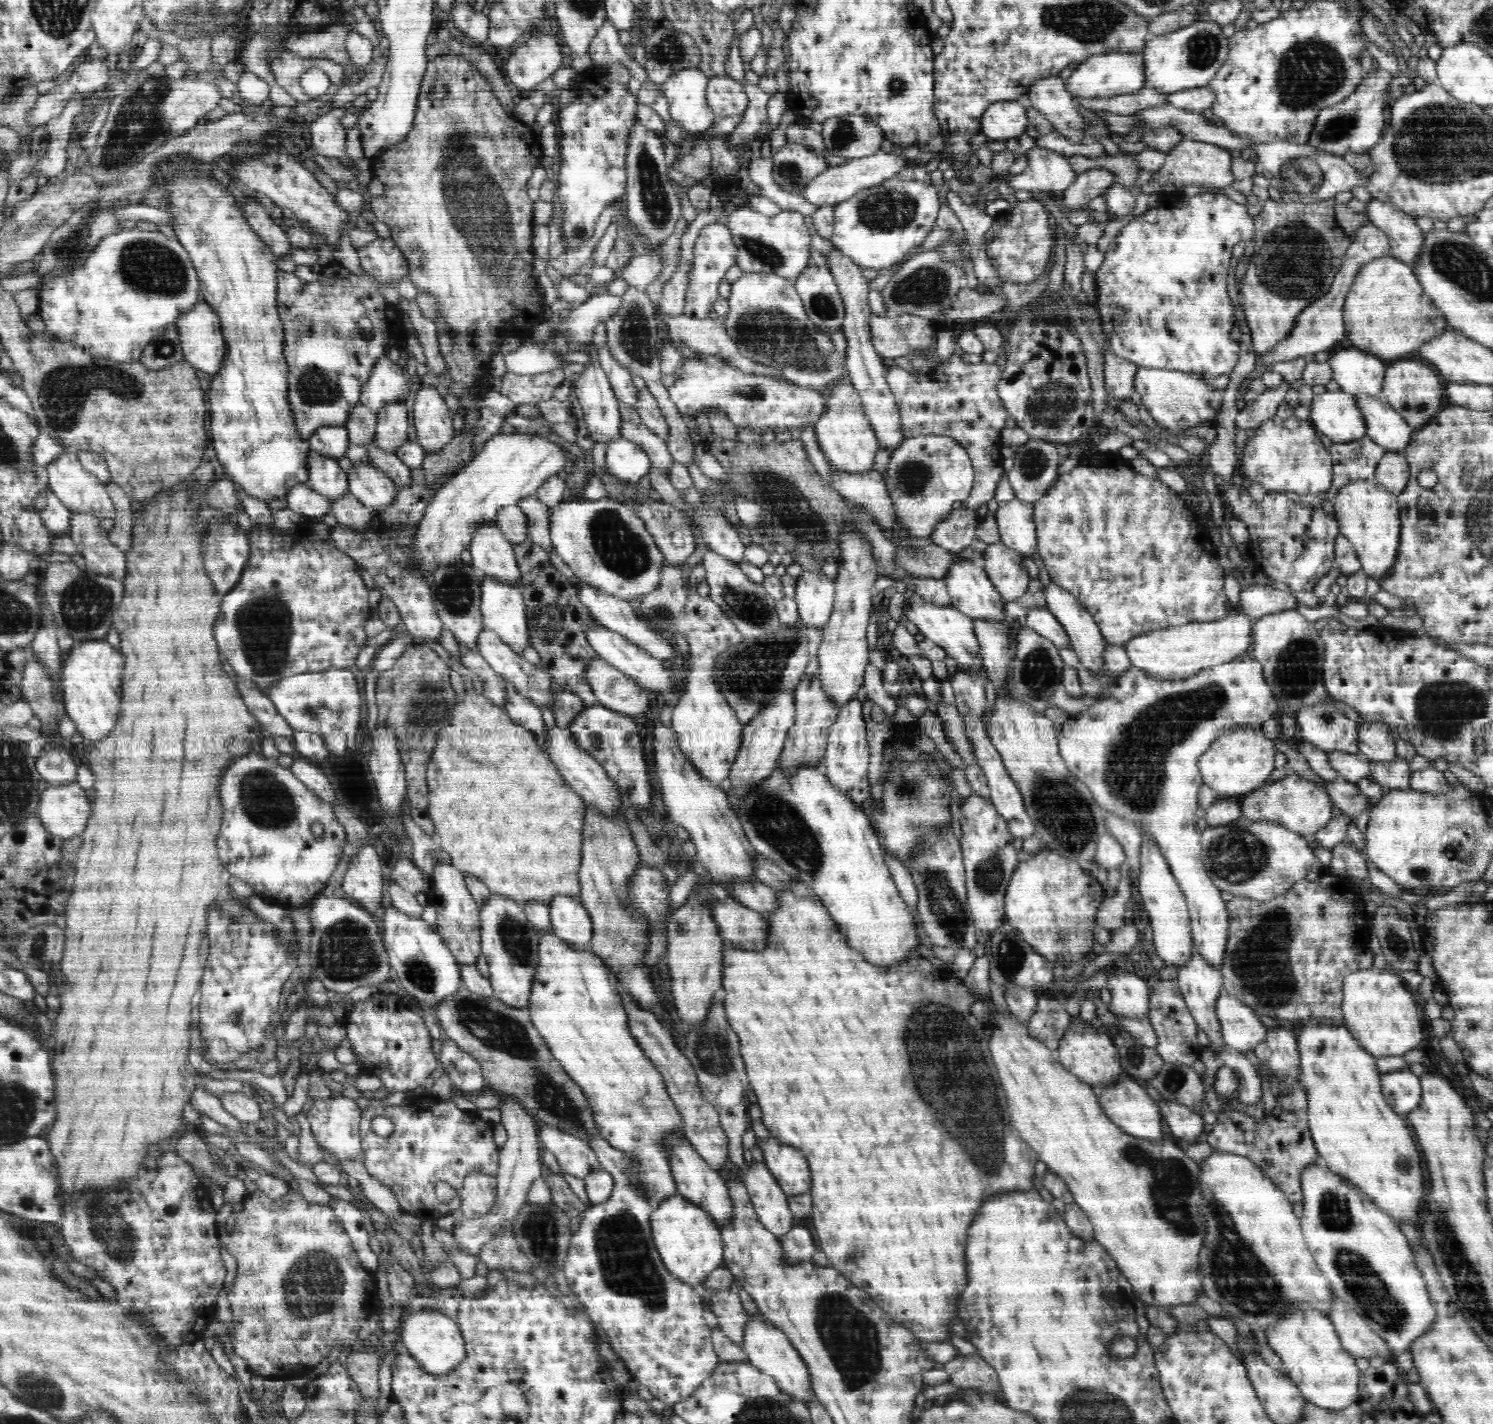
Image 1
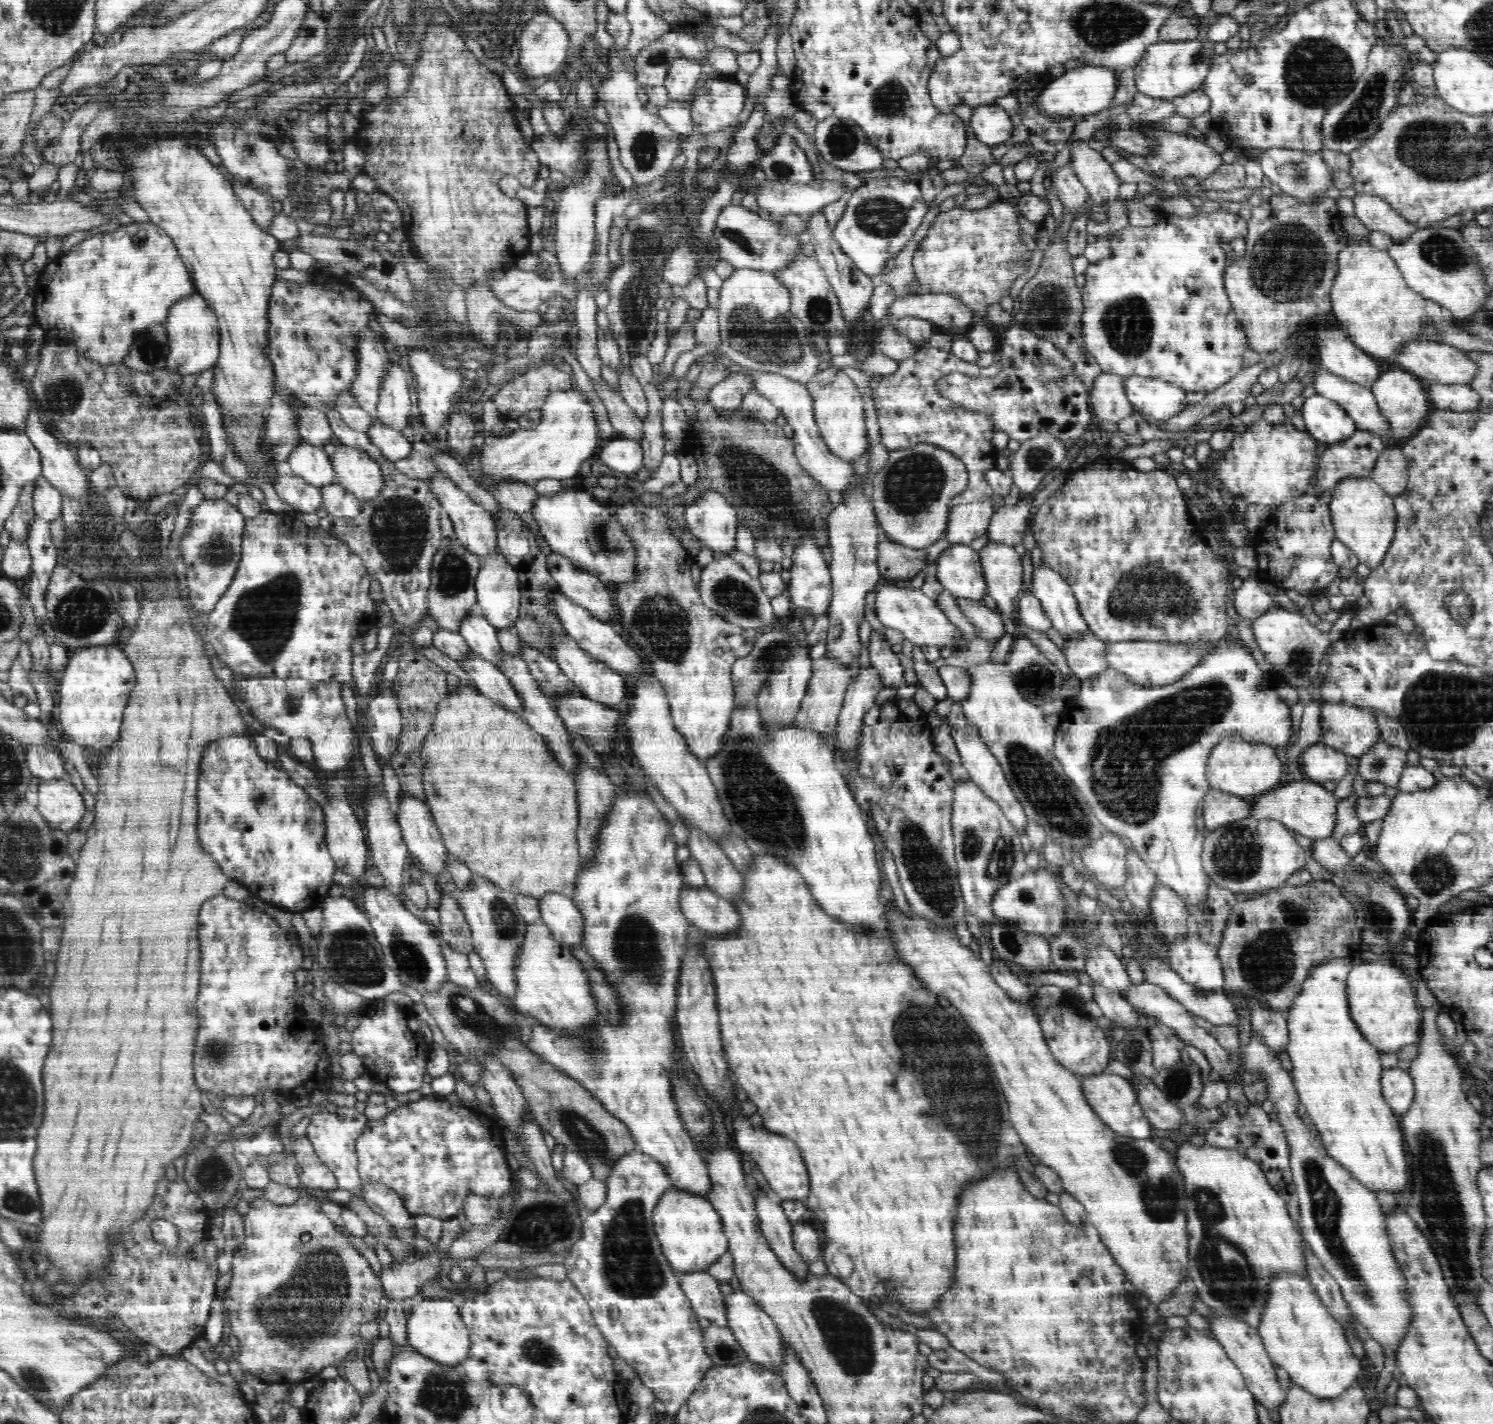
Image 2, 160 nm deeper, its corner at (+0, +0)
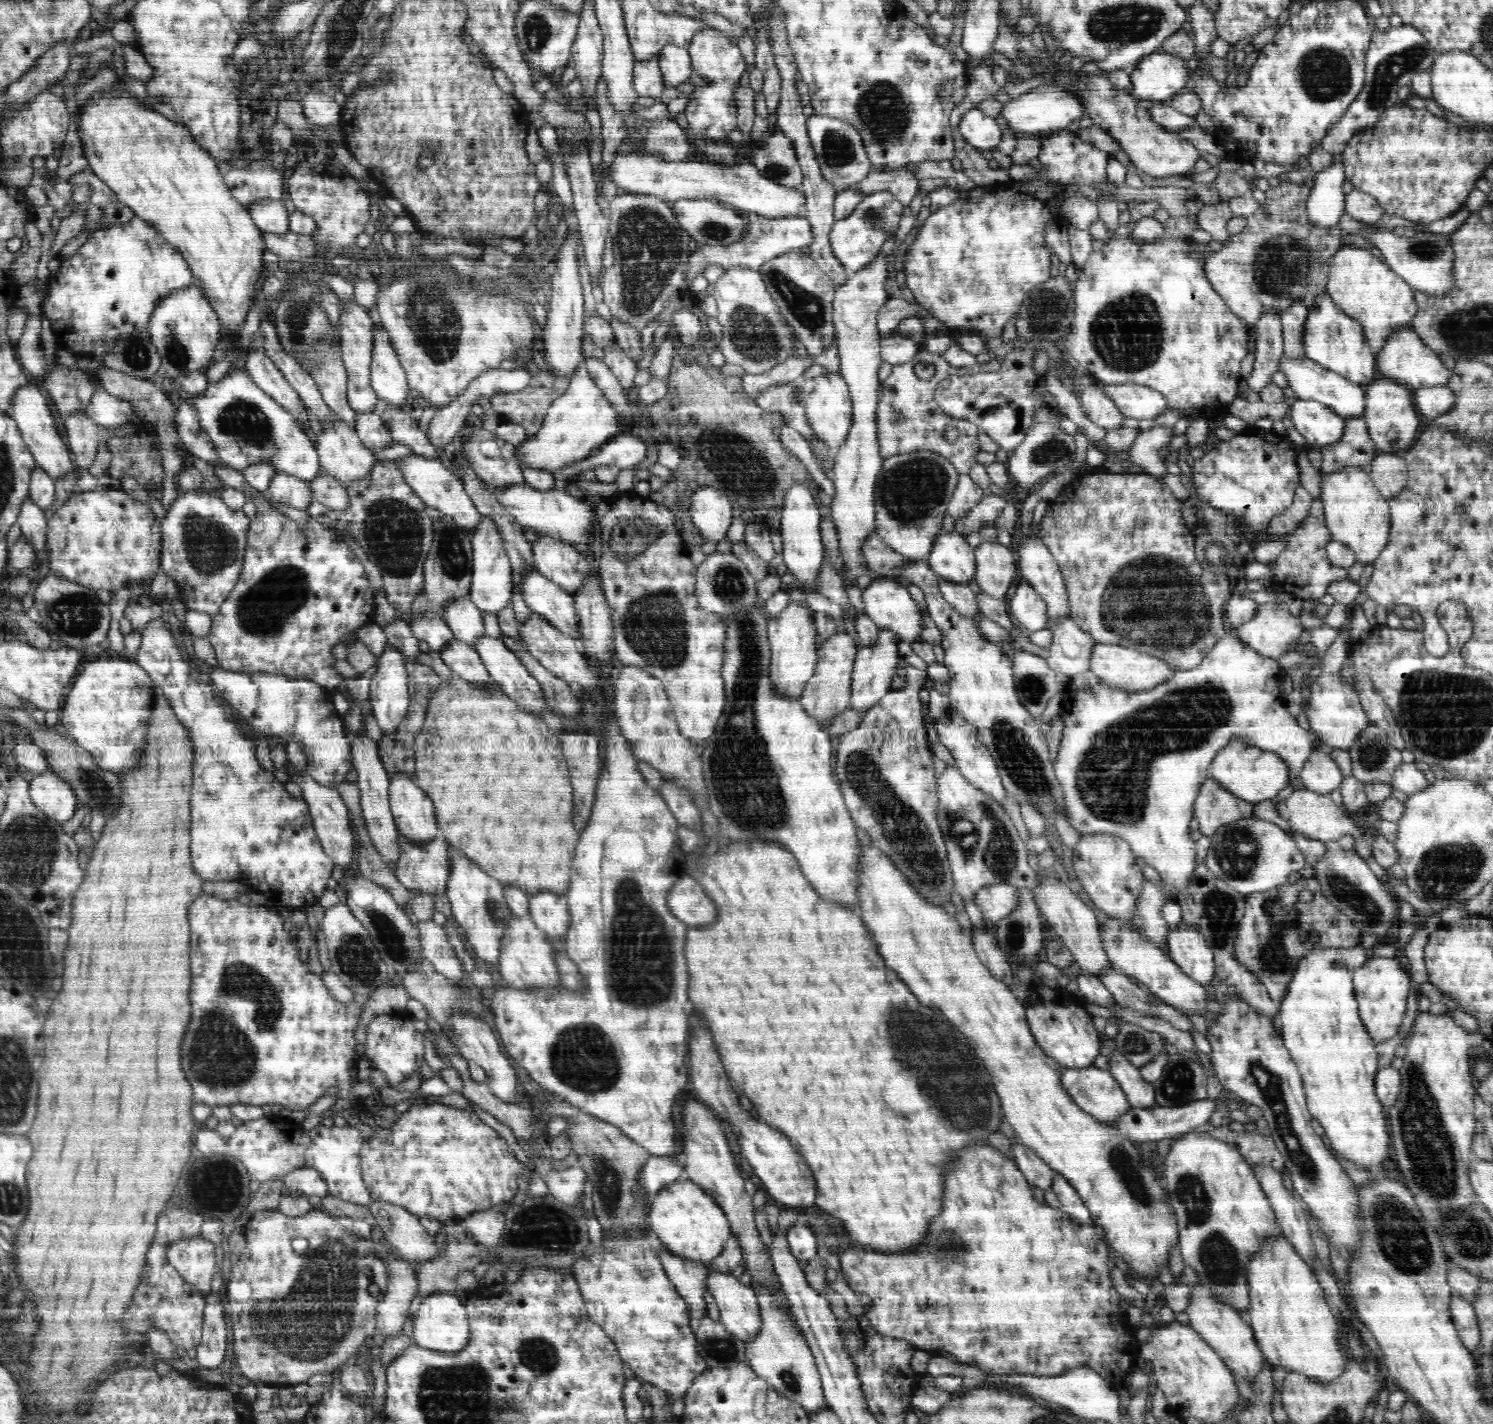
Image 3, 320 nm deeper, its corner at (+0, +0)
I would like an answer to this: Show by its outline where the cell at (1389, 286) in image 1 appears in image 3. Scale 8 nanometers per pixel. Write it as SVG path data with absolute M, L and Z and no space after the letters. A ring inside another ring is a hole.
M1344 243L1330 258L1326 290L1342 312L1360 323L1372 351L1380 352L1389 336L1411 328L1412 319L1417 315L1413 287L1401 279L1381 257L1352 244Z

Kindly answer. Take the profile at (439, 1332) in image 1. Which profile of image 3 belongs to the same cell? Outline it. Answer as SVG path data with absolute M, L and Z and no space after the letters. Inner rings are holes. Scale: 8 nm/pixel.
M436 1292L426 1295L413 1316L413 1340L416 1345L453 1353L462 1350L468 1344L470 1336L466 1307L454 1292Z

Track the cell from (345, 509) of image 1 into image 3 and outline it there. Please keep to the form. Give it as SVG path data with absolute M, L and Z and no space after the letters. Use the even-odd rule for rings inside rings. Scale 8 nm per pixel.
M325 474L316 475L309 481L314 501L321 502L330 511L344 511L350 506L349 494L342 481L334 476Z

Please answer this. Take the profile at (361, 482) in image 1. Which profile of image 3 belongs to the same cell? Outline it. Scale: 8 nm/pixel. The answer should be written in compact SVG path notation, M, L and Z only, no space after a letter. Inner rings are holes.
M332 413L327 418L327 423L323 425L320 434L316 435L315 447L320 463L319 474L334 476L342 481L342 484L350 484L352 481L364 480L368 478L369 472L376 464L373 451L366 447L358 438L356 431L344 423L336 413Z

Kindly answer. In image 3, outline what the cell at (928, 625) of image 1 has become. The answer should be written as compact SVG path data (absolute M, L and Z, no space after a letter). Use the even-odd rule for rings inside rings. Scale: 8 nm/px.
M880 577L873 578L871 584L862 594L865 615L867 615L880 629L890 630L907 642L921 640L920 631L924 630L924 619L918 611L918 605L907 586L898 579Z

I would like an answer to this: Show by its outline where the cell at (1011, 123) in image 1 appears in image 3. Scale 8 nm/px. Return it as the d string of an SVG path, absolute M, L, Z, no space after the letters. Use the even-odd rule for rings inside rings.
M978 108L966 109L958 124L962 139L978 150L994 150L1002 141L1002 132L996 118L985 116Z

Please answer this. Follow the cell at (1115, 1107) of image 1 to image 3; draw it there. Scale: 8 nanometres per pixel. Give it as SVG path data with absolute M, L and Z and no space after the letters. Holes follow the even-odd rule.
M1095 1066L1064 1068L1062 1085L1078 1107L1105 1124L1114 1123L1132 1108L1126 1094L1108 1070Z

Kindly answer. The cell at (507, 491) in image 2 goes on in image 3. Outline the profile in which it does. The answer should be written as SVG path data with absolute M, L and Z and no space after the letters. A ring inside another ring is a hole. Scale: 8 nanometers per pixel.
M472 430L468 441L463 441L463 454L461 451L458 457L465 458L465 462L471 466L478 478L484 483L497 488L504 488L513 484L526 483L523 477L523 470L518 466L518 453L516 445L510 442L499 440L495 432L485 430Z

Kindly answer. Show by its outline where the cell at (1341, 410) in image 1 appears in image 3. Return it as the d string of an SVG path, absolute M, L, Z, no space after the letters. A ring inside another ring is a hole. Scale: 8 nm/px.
M1296 399L1289 410L1294 428L1298 430L1308 442L1308 446L1326 446L1338 442L1344 434L1346 418L1338 416L1330 407L1317 400Z

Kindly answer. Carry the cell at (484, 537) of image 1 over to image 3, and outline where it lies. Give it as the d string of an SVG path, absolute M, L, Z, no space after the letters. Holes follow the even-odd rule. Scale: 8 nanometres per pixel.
M411 453L395 460L395 465L402 473L411 489L425 502L426 505L432 506L443 512L446 517L452 518L458 528L466 531L469 536L474 536L474 532L479 525L482 515L474 506L470 495L464 488L464 483L460 477L452 473L440 459L429 459L417 454Z

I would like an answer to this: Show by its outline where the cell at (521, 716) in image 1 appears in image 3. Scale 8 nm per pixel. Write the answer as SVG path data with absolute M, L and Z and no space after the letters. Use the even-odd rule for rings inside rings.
M455 638L439 653L444 664L459 678L476 683L482 688L490 688L490 686L495 685L487 668L481 661L480 655L474 650L472 645Z

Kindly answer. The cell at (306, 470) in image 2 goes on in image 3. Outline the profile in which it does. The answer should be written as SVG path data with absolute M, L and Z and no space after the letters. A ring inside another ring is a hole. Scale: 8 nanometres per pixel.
M240 367L230 368L217 382L209 382L200 394L182 394L178 401L191 402L200 428L210 437L218 458L230 468L242 471L254 462L267 460L278 473L297 476L305 481L320 472L315 444L296 423L294 415L264 392Z

